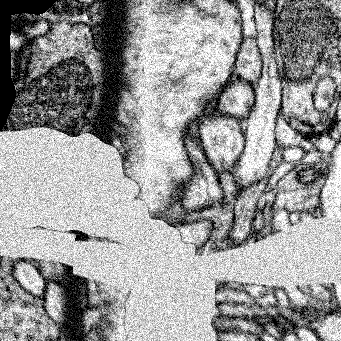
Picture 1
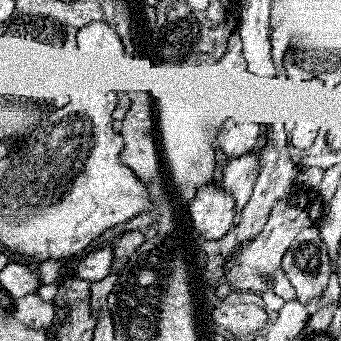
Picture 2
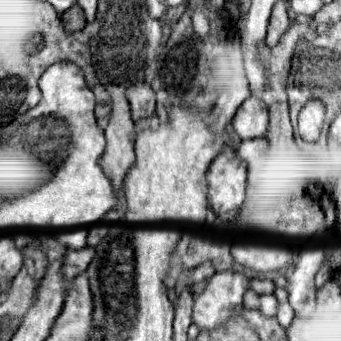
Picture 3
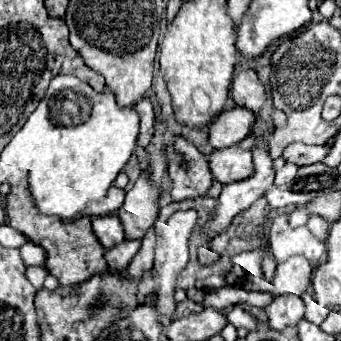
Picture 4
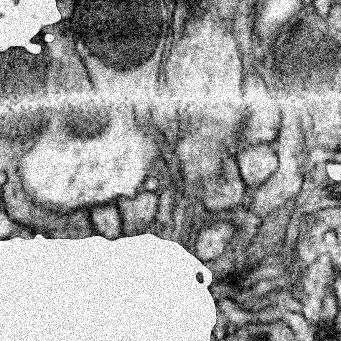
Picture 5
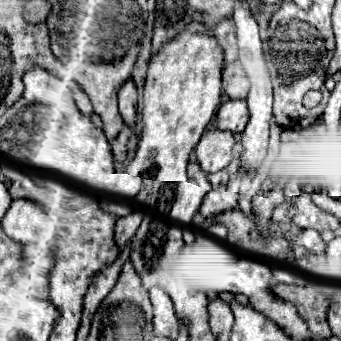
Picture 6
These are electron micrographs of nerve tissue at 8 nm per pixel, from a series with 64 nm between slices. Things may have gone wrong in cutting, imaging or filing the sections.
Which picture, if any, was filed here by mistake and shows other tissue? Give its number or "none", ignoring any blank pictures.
none

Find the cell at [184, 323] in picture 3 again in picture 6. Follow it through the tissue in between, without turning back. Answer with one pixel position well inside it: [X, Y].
[223, 320]

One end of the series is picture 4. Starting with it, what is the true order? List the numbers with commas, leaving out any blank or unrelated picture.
4, 5, 1, 6, 2, 3

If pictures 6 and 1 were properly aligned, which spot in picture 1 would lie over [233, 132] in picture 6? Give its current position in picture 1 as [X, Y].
[241, 119]

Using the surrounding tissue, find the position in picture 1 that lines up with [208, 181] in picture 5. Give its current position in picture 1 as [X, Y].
[168, 166]

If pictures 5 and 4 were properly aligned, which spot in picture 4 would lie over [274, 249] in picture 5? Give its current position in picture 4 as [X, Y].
[248, 241]

